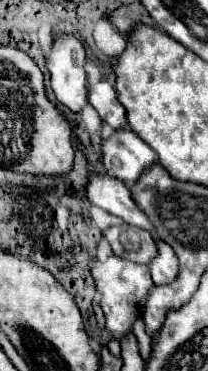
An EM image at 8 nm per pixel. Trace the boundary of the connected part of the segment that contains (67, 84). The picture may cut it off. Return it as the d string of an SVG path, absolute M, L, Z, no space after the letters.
M60 35L54 39L48 57L48 71L52 75L52 89L58 101L72 113L80 113L88 105L86 89L86 49L74 35Z

